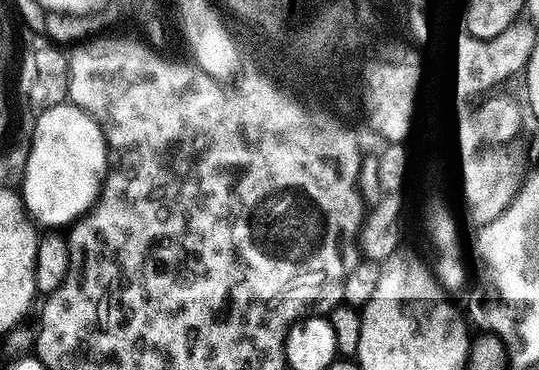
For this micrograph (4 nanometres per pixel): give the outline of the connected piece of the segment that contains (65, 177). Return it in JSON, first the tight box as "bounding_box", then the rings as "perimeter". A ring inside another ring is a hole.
{"bounding_box":[22,101,109,229],"perimeter":[[[67,101],[47,107],[37,114],[25,165],[22,182],[25,212],[48,227],[44,229],[64,229],[75,224],[92,210],[109,166],[108,142],[102,129],[85,111]]]}

